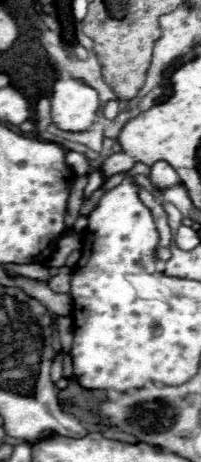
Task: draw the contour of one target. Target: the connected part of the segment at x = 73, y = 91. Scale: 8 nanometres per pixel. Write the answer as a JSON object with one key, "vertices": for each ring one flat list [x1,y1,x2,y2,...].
{"vertices":[[72,78,70,80,58,80,54,84,50,100,52,100,52,122,60,130,66,130,66,132,84,132,84,130,88,130,94,124,96,112,100,108,96,90,84,86,80,80,72,80]]}

